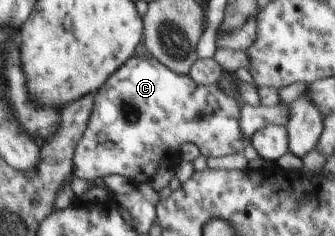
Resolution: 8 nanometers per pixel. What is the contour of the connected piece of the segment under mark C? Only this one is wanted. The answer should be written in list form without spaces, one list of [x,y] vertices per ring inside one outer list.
[[[139,51],[136,55],[131,56],[123,63],[113,75],[110,75],[107,81],[98,89],[97,93],[94,94],[94,106],[87,124],[87,129],[85,133],[83,133],[82,138],[78,141],[74,151],[73,175],[81,179],[95,180],[97,177],[103,178],[106,175],[117,174],[123,175],[123,177],[130,179],[134,185],[138,185],[140,183],[150,183],[153,179],[153,175],[161,166],[175,168],[179,147],[181,147],[183,143],[193,143],[193,145],[197,145],[199,151],[205,155],[205,157],[221,157],[224,155],[233,155],[233,153],[241,153],[247,145],[240,124],[241,114],[242,109],[240,103],[233,96],[227,95],[217,84],[213,84],[212,86],[199,85],[191,76],[175,73],[153,56],[144,56],[144,54]]]

